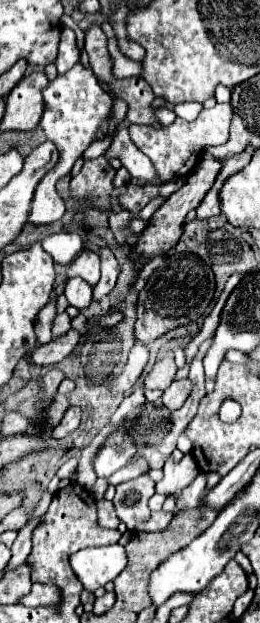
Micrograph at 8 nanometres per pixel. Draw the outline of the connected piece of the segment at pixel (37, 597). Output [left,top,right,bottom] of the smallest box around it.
[23,584,61,606]

